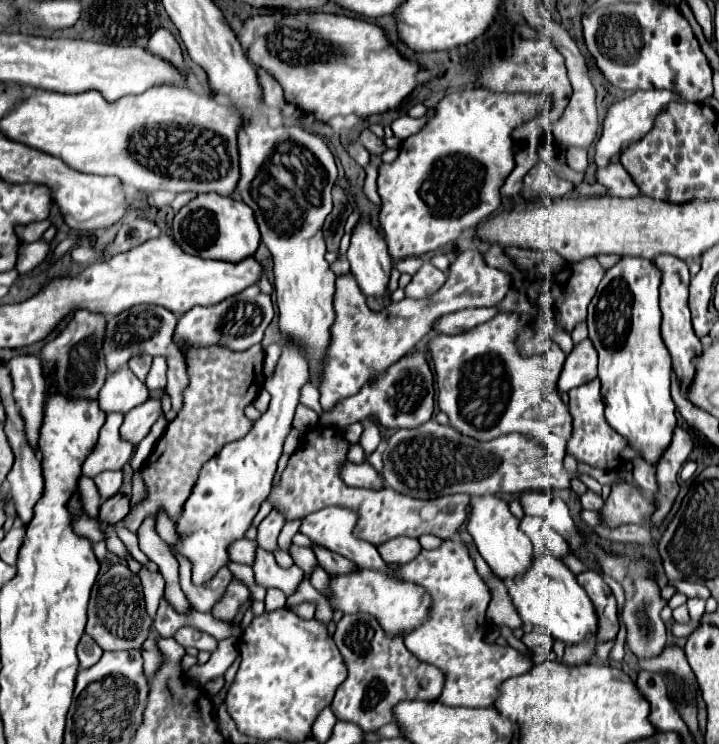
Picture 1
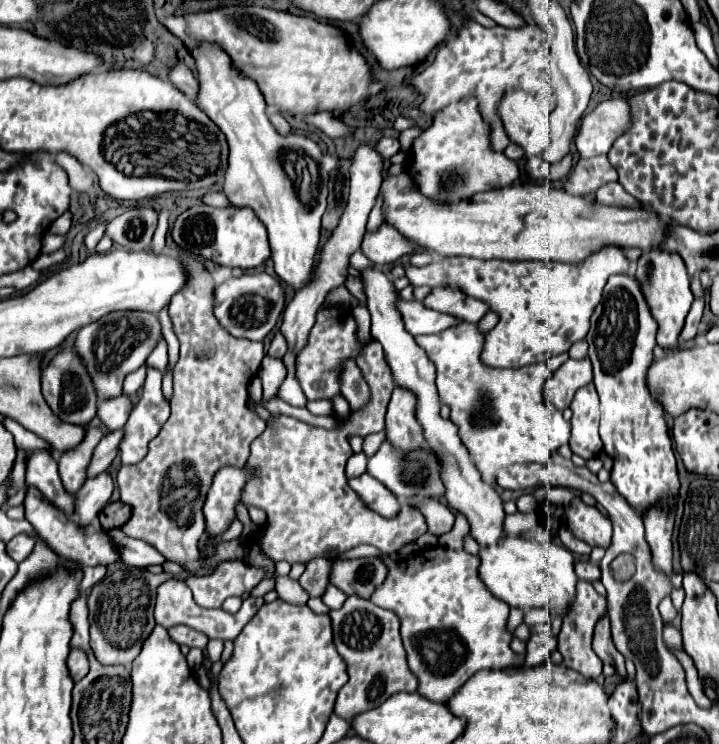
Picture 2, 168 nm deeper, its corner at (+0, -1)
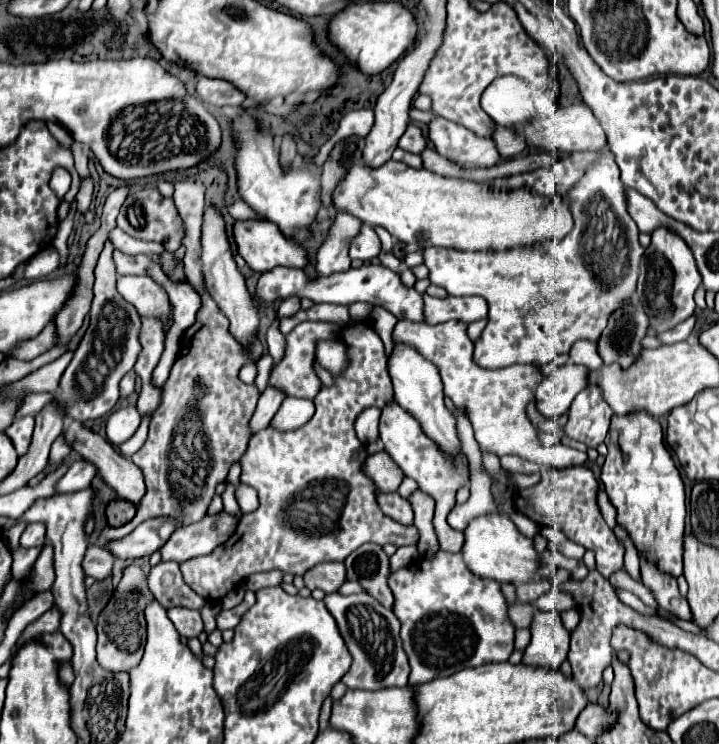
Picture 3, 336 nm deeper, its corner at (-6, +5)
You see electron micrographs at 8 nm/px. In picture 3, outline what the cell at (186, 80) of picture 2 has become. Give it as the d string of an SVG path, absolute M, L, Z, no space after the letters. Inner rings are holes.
M198 76L196 92L202 102L212 106L240 106L246 100L246 94L242 94L234 84L226 80L208 80L202 76Z

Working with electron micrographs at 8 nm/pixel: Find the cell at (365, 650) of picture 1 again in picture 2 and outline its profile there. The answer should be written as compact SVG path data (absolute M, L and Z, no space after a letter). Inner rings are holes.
M348 596L342 608L330 610L330 618L336 650L344 658L350 676L350 680L338 692L334 706L336 716L352 724L360 712L378 708L396 692L418 692L418 680L408 668L406 652L402 646L400 620L392 610L384 610L360 596Z

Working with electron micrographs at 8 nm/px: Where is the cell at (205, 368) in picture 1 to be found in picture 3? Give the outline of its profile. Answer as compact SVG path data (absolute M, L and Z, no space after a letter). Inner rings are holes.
M190 178L174 182L172 198L186 224L186 236L182 242L182 246L186 246L186 282L190 282L202 294L202 308L196 322L186 330L180 356L162 386L162 402L152 414L148 440L132 456L132 462L144 472L146 496L142 498L134 520L120 528L102 528L98 536L98 546L102 548L112 540L124 538L140 522L154 516L176 516L182 526L204 518L216 484L226 480L230 466L242 458L250 440L248 422L256 410L260 392L256 386L242 384L238 380L238 372L246 362L258 360L262 356L262 346L256 340L250 352L246 352L232 338L232 334L228 332L226 316L218 310L216 302L204 290L200 264L200 226L204 212L204 194L206 186L202 182Z

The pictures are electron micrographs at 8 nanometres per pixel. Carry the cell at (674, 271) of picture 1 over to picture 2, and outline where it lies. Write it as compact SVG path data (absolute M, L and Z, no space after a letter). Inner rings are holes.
M664 250L644 252L638 260L636 280L640 282L642 292L646 296L646 302L650 306L650 312L658 322L658 338L656 338L658 346L662 346L664 350L676 348L680 342L678 338L680 338L680 332L684 328L686 314L688 314L690 304L694 300L684 260L676 252L664 252Z

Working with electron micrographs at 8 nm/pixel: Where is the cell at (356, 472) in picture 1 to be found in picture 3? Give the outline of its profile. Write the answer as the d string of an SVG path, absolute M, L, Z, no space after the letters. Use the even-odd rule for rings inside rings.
M392 492L392 494L378 494L378 504L382 508L382 512L386 512L392 520L404 524L404 526L410 526L414 522L414 514L412 514L412 508L410 504L398 494L398 492Z

